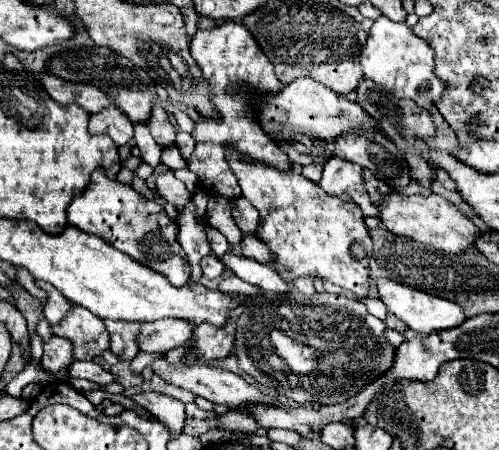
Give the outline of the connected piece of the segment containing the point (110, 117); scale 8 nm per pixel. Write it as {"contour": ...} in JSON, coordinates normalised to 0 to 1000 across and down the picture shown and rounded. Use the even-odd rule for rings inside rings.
{"contour":[[[218,236],[178,258],[178,293],[218,298],[234,324],[251,324],[267,307],[267,271],[255,267],[238,240]]]}

